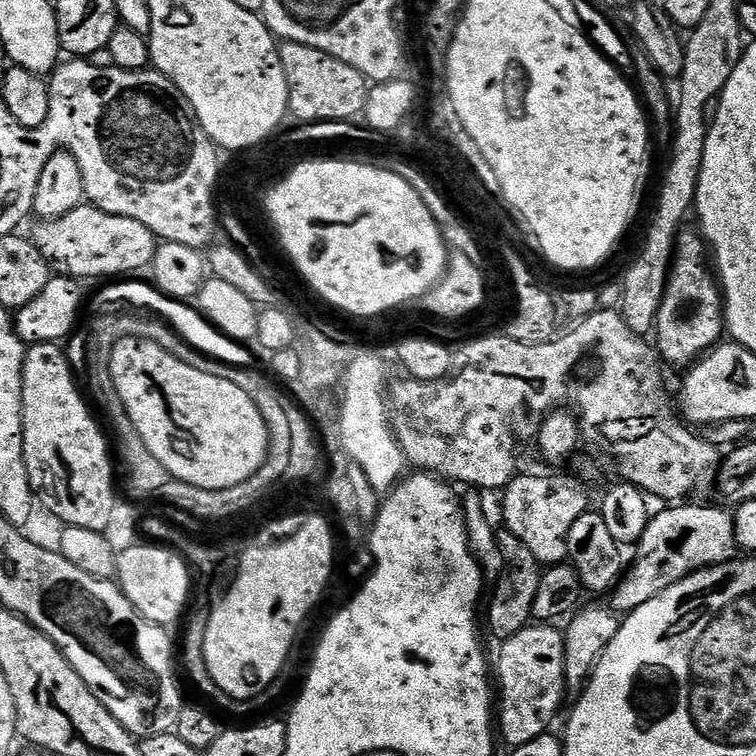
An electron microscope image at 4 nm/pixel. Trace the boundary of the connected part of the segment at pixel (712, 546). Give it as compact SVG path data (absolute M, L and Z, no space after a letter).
M684 502L679 506L668 506L665 512L660 512L651 517L648 521L648 525L645 528L645 532L642 534L639 543L635 545L634 551L636 551L636 561L632 564L632 569L625 571L623 573L622 579L611 589L610 597L612 596L612 601L610 601L611 607L615 609L617 613L627 614L638 610L638 606L646 606L646 602L650 602L650 598L658 598L658 594L662 594L662 590L670 590L670 586L674 586L678 582L682 582L690 574L695 572L700 572L703 568L714 568L717 566L724 566L729 563L737 555L738 549L736 546L736 521L734 519L733 513L728 512L724 508L707 508L704 504L688 504L692 502Z

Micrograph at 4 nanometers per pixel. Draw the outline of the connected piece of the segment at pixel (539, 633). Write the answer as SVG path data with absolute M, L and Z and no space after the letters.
M530 624L499 647L496 660L494 656L494 676L498 681L498 736L509 749L515 750L545 735L560 707L566 703L564 632L552 624Z

